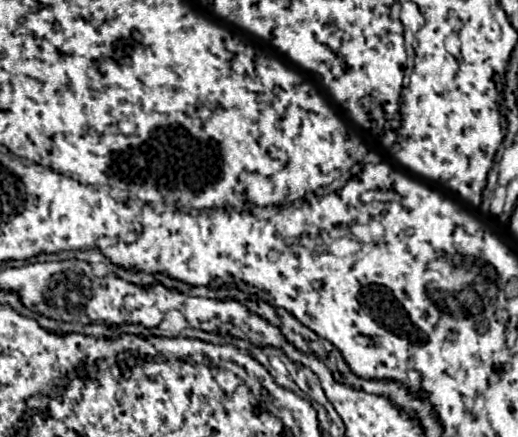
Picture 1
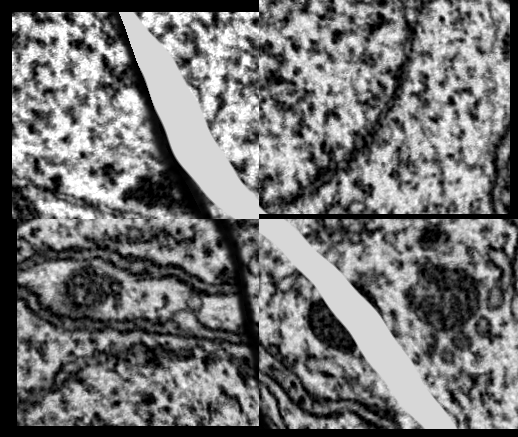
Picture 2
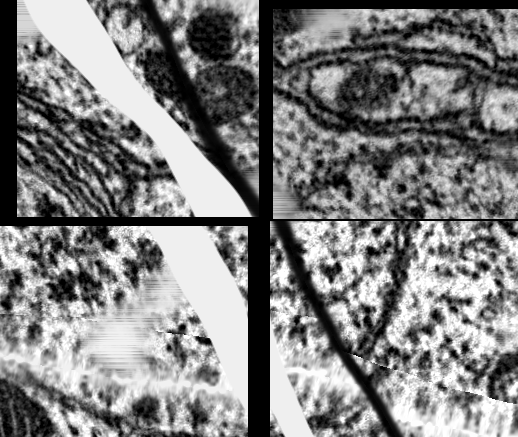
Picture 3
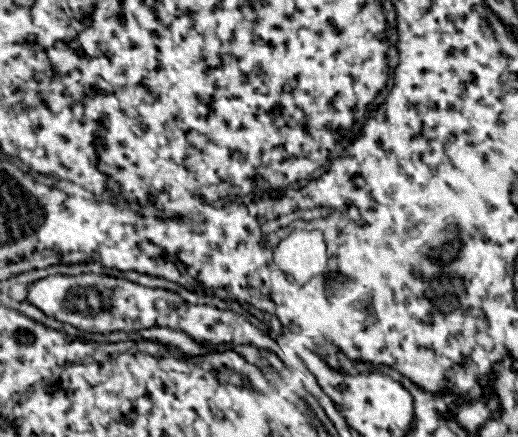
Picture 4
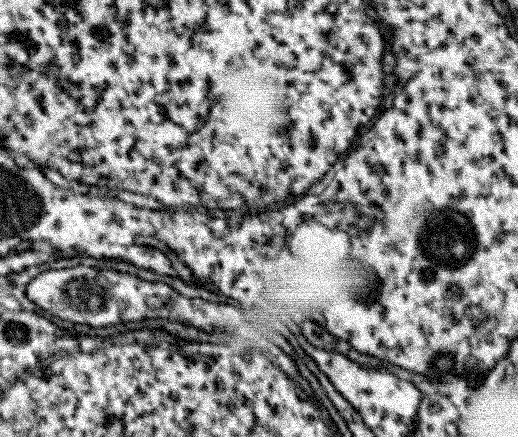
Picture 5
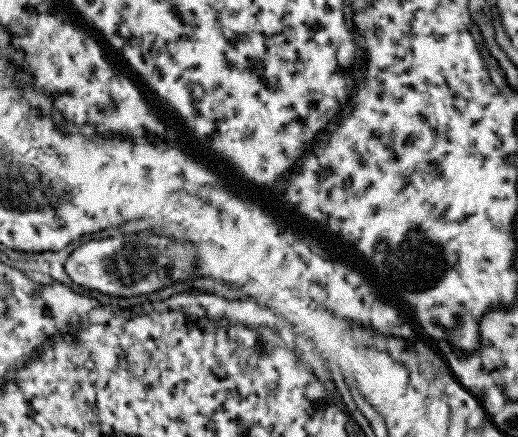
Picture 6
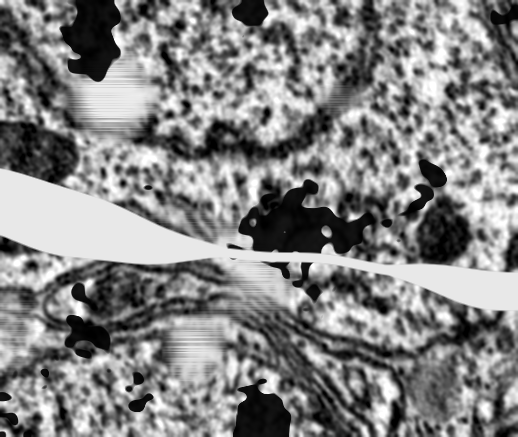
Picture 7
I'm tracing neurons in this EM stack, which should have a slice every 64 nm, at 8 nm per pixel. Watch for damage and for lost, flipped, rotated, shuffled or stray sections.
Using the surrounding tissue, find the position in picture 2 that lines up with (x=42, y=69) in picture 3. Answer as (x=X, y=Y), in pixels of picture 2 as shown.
(x=255, y=282)

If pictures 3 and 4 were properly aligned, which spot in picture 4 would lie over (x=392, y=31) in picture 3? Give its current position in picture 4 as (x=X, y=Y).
(x=94, y=253)

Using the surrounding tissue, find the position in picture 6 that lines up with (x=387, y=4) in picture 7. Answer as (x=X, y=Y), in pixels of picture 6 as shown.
(x=366, y=28)

